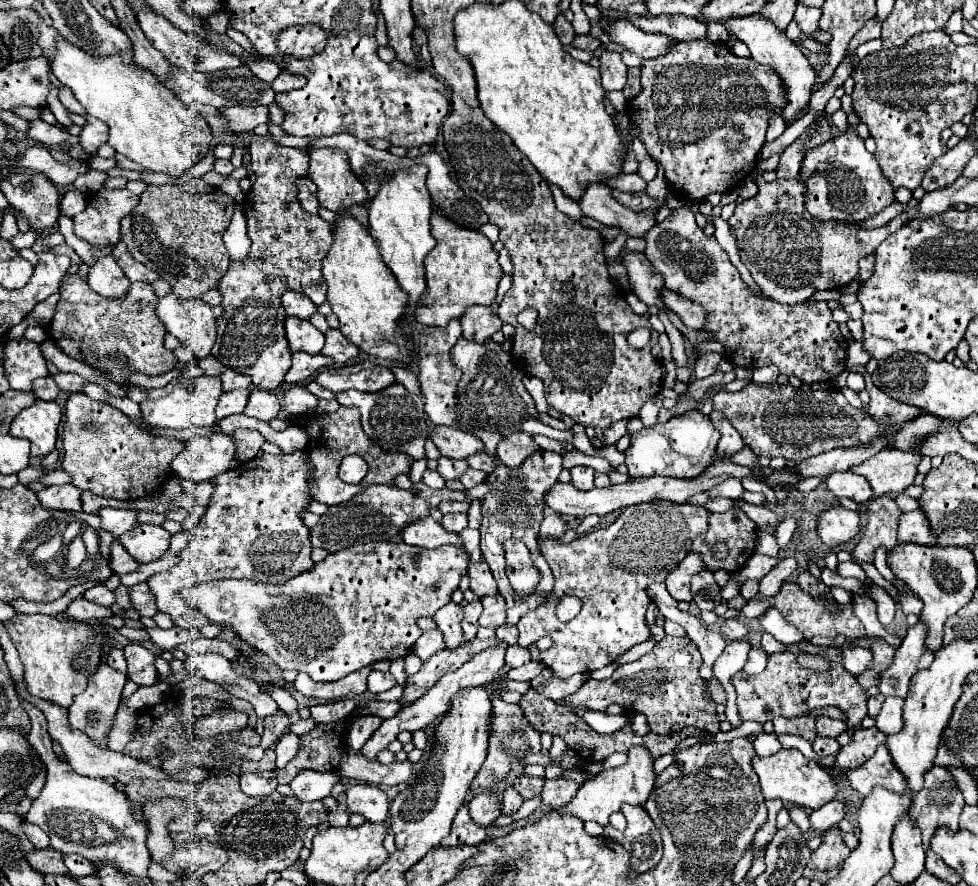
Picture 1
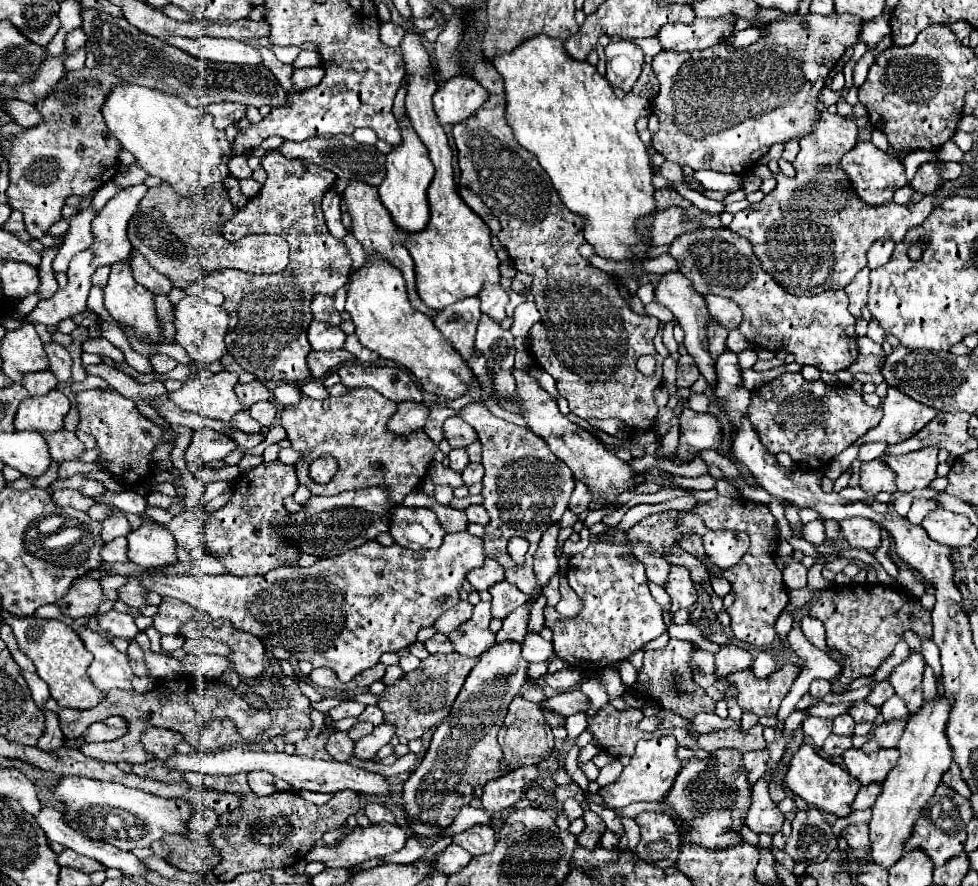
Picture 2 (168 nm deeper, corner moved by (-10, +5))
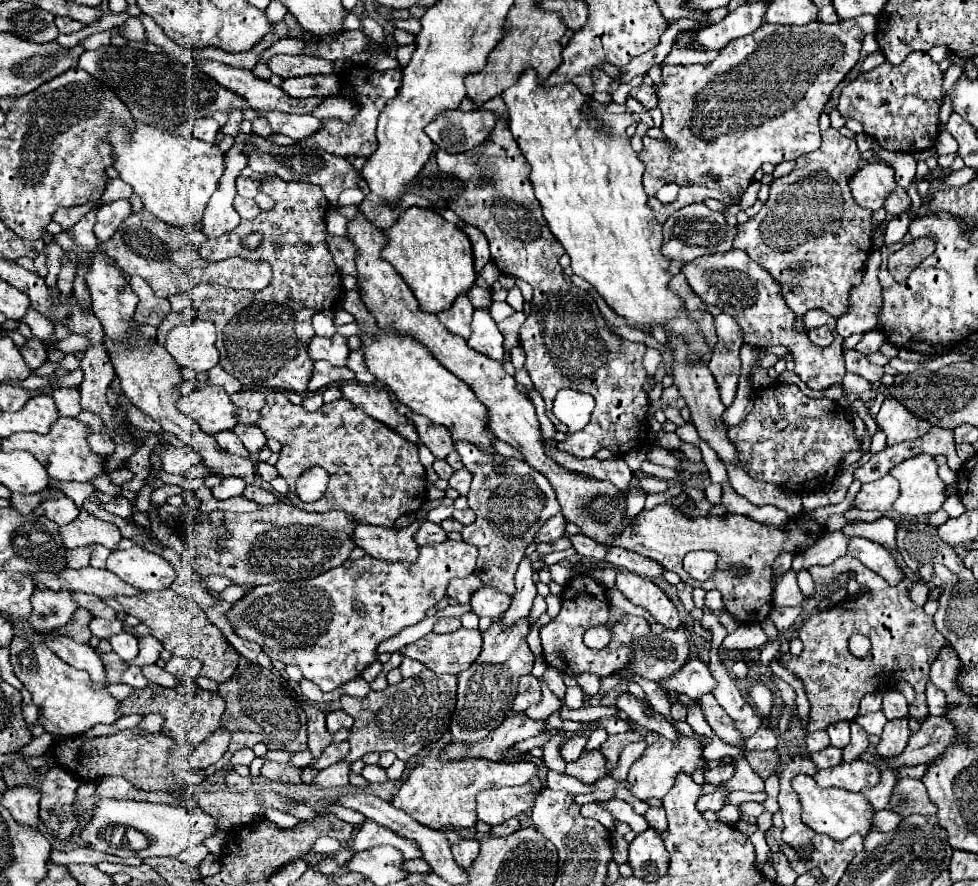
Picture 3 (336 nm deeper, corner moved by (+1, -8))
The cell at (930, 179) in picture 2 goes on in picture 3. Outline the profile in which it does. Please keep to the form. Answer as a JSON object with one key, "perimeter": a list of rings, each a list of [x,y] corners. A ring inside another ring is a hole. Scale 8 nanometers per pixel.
{"perimeter":[[[897,187],[895,191],[891,191],[891,195],[887,195],[887,199],[885,199],[885,203],[883,203],[883,207],[885,207],[885,211],[887,211],[889,215],[899,215],[899,213],[903,213],[909,205],[911,205],[909,195],[907,195],[901,187]]]}

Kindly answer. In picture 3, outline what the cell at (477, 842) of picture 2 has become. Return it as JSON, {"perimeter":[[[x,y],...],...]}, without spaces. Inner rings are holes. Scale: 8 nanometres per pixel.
{"perimeter":[[[461,839],[459,843],[453,845],[453,857],[457,865],[469,869],[473,859],[479,855],[479,841],[477,839]]]}

